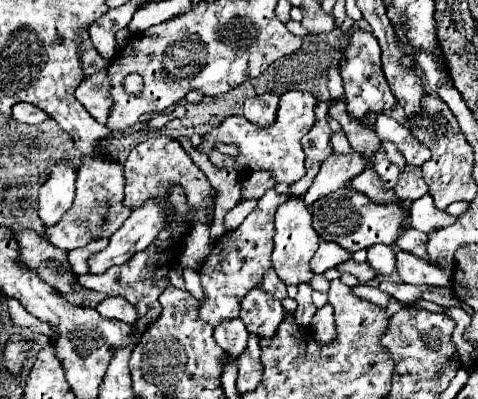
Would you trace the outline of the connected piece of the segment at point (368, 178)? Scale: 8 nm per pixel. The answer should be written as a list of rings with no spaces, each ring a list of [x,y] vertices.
[[[367,167],[361,175],[357,175],[357,179],[353,179],[351,187],[357,189],[357,191],[361,191],[361,193],[365,193],[375,203],[401,203],[407,209],[407,203],[405,201],[397,199],[391,189],[385,189],[383,187],[379,175],[371,167]]]

